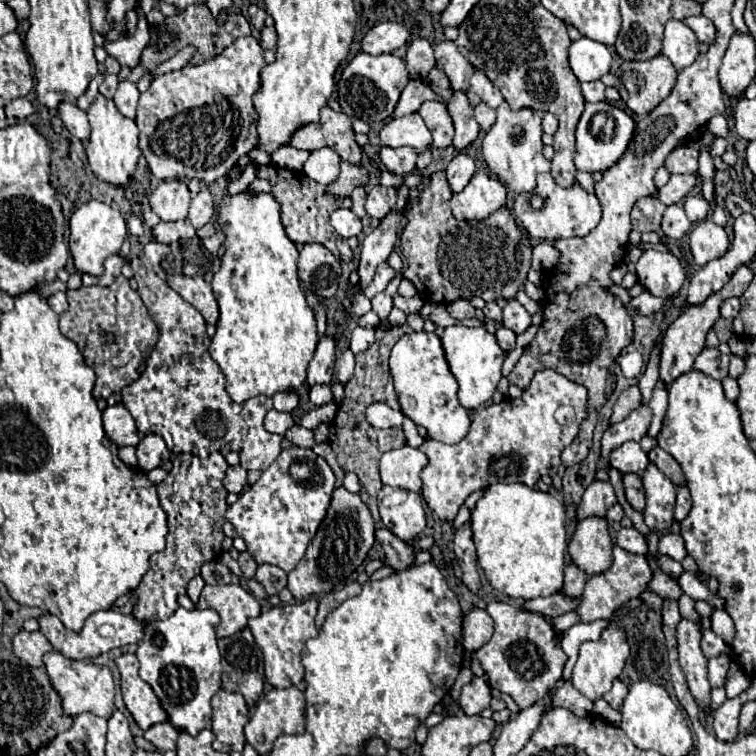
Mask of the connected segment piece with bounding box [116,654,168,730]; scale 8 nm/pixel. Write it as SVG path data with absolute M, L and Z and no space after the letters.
M122 654L116 658L116 666L120 672L120 690L128 712L134 716L136 724L142 730L158 722L166 722L168 714L162 710L156 694L148 684L138 676L138 660L134 654Z

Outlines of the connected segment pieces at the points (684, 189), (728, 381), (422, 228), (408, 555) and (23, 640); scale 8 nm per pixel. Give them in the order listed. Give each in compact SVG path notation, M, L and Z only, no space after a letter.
M672 174L668 184L658 190L658 200L666 206L682 204L686 194L696 186L696 174Z
M726 376L724 380L722 380L722 384L724 384L724 392L726 392L726 396L728 396L728 400L736 400L738 398L738 394L740 394L740 388L738 388L738 384L736 384L736 378L732 378L732 376Z
M444 172L432 174L430 184L420 194L420 202L410 208L408 212L408 224L404 226L400 234L402 242L402 254L404 254L404 268L402 274L408 278L420 298L424 302L436 302L436 304L450 304L458 298L472 298L480 296L482 300L498 300L498 298L512 298L516 292L524 290L526 274L530 270L530 258L532 258L532 244L530 240L524 240L524 234L512 220L512 214L508 208L500 208L494 212L488 220L480 222L458 222L448 206L450 200L450 188L446 182Z
M380 528L376 532L376 540L382 544L382 550L386 556L384 566L390 566L396 572L400 572L414 564L414 548L408 542L394 536L388 528Z
M20 630L14 636L14 654L28 666L42 666L42 656L46 652L52 652L52 644L46 640L46 636L42 632L26 632Z

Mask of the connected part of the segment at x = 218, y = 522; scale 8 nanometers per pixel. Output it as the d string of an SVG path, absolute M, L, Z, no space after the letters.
M214 452L204 460L192 454L178 454L166 480L158 484L160 504L168 514L170 532L166 536L164 552L150 556L150 570L134 590L136 604L132 616L136 616L136 620L152 622L172 616L179 607L178 596L186 592L190 578L200 572L204 562L216 560L222 554L224 536L220 536L220 532L224 526L224 514L228 510L228 492L222 486L226 468L228 462L220 452Z

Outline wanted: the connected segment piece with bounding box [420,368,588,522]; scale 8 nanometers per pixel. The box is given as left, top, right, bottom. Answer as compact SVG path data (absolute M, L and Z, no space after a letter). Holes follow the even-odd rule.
M548 368L548 370L534 374L530 386L522 390L520 398L504 398L498 404L490 404L490 406L478 410L472 418L470 432L462 442L448 446L448 444L436 442L432 438L426 438L424 444L420 446L420 450L428 456L428 464L420 472L420 478L424 482L422 484L422 496L424 496L426 504L430 506L430 510L434 512L434 516L438 520L452 522L458 508L468 498L468 494L472 494L474 490L482 490L490 484L522 482L526 486L534 486L542 476L546 476L546 474L554 476L558 472L558 466L560 466L560 452L576 438L580 424L586 418L586 402L588 402L588 392L584 386L580 386L580 384L576 384L576 382L572 382L572 380L568 380L568 378L564 378L558 372ZM564 404L574 406L576 418L572 424L560 426L554 418L554 412Z

